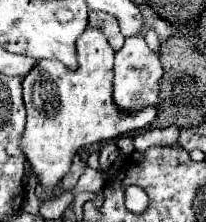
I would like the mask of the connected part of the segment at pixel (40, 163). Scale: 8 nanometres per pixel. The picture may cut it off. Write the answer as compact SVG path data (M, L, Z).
M88 26L78 38L76 46L80 64L76 72L70 72L58 60L40 60L34 72L30 72L30 76L26 76L22 82L28 122L20 148L32 164L38 184L48 194L54 192L56 184L70 172L72 158L80 148L102 140L116 140L126 132L148 126L156 118L156 108L146 108L138 114L126 114L114 108L114 102L110 100L114 50L98 28Z

